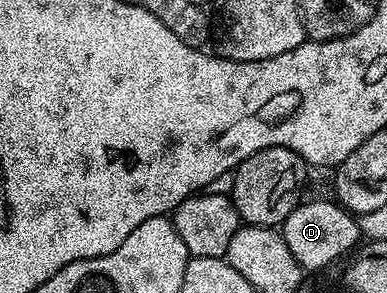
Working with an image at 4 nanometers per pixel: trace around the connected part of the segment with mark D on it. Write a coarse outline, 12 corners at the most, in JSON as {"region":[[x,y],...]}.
{"region":[[305,199],[279,232],[302,270],[358,248],[358,218]]}

